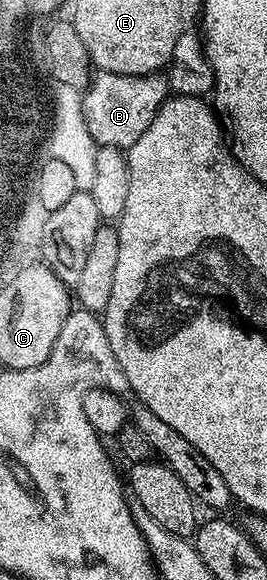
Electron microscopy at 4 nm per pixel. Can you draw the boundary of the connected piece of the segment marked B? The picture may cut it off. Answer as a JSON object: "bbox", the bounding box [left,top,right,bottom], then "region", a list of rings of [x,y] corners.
{"bbox":[80,71,170,149],"region":[[[96,71],[87,87],[83,88],[80,111],[93,143],[100,147],[127,149],[142,137],[158,113],[161,103],[169,98],[170,88],[163,74],[118,75]]]}

